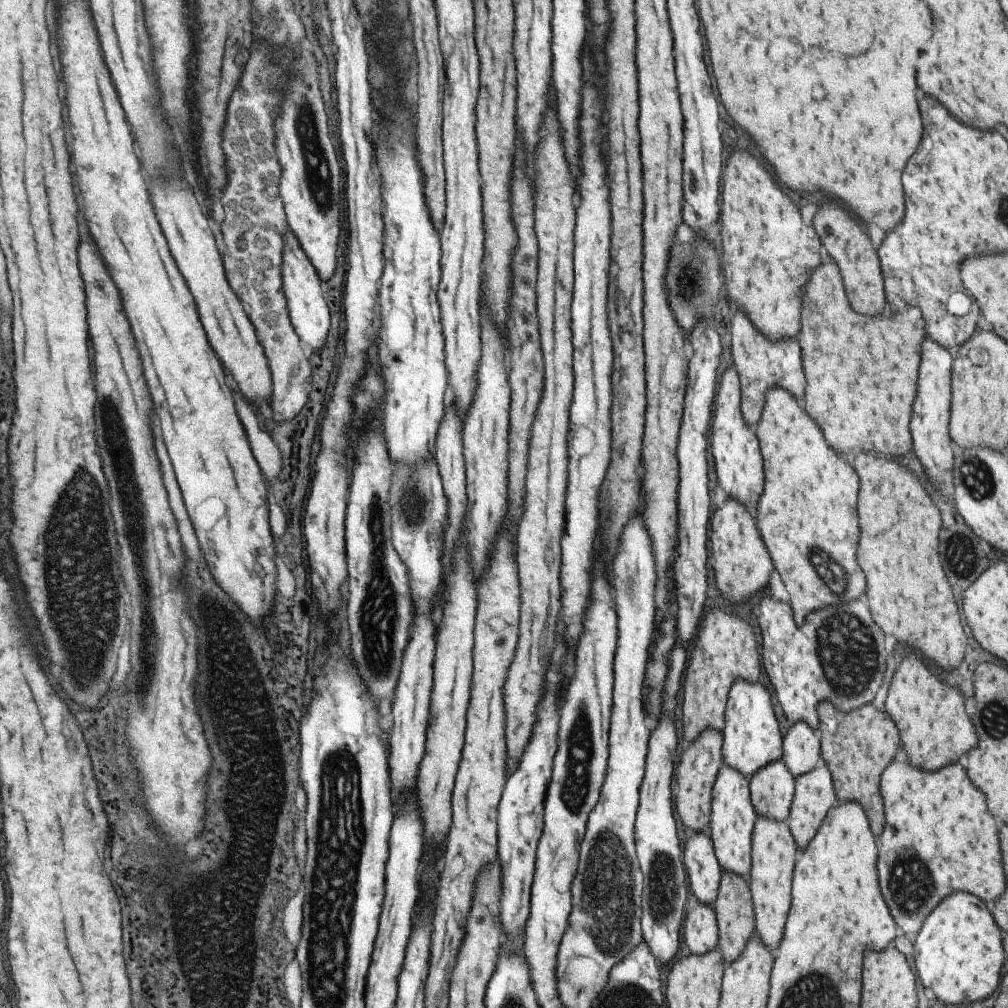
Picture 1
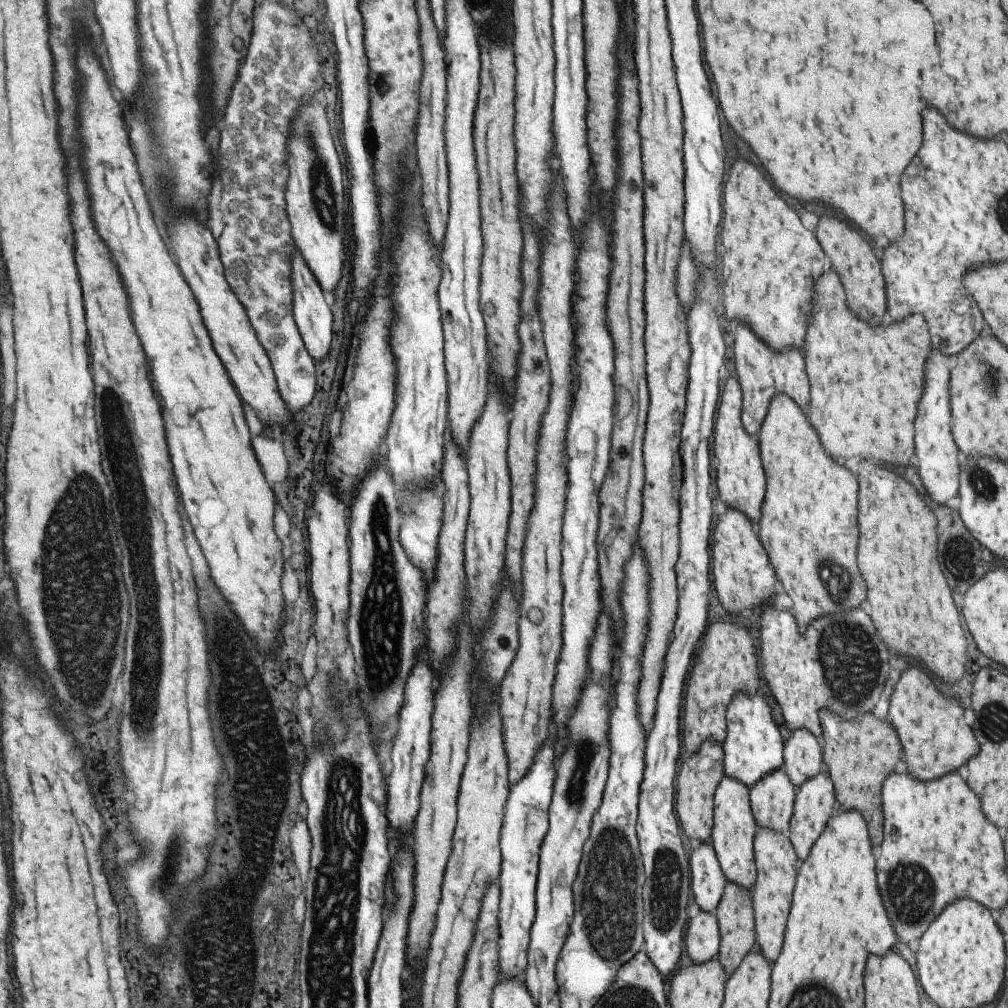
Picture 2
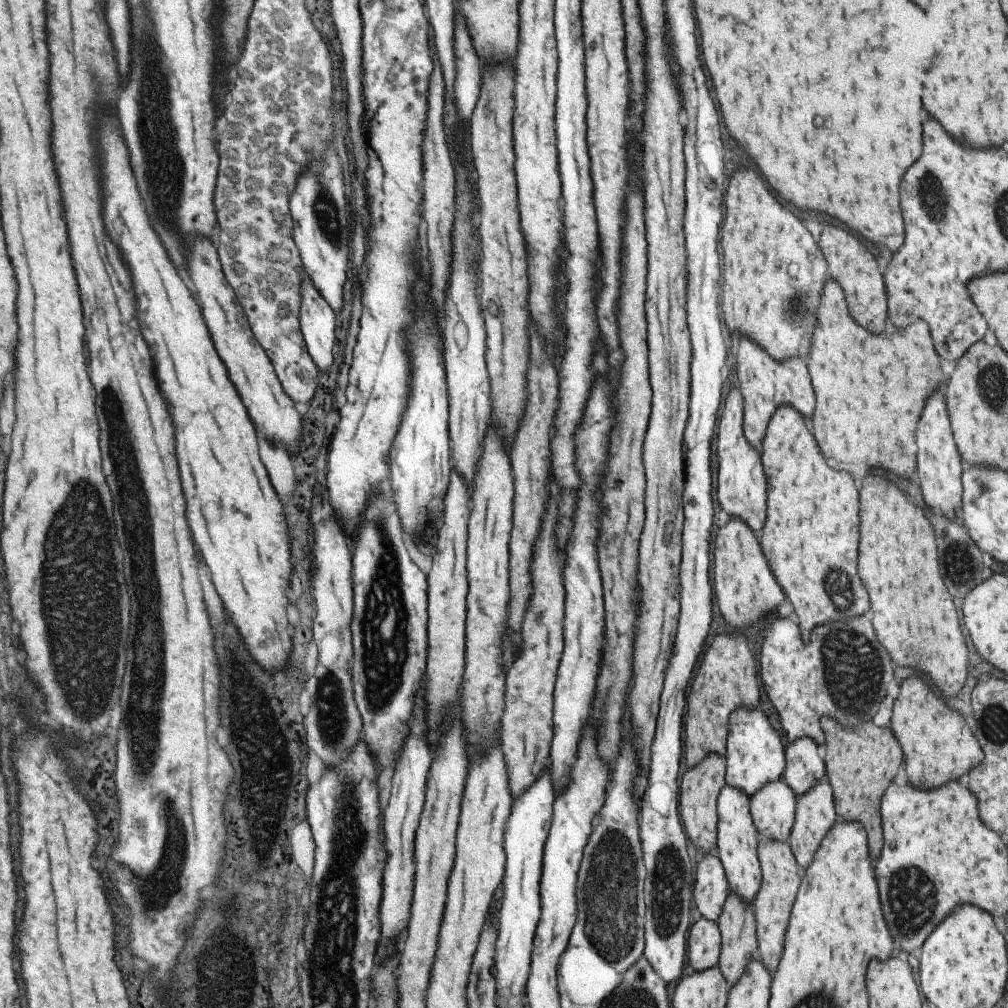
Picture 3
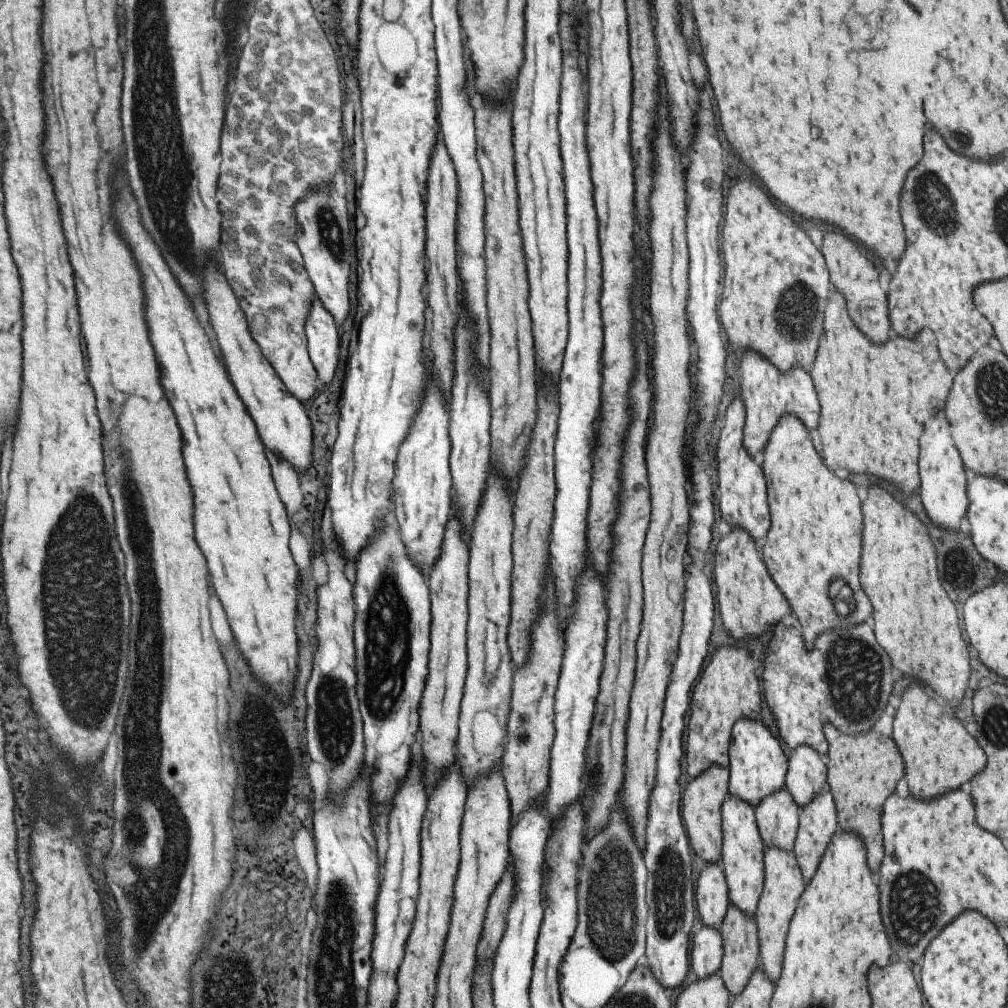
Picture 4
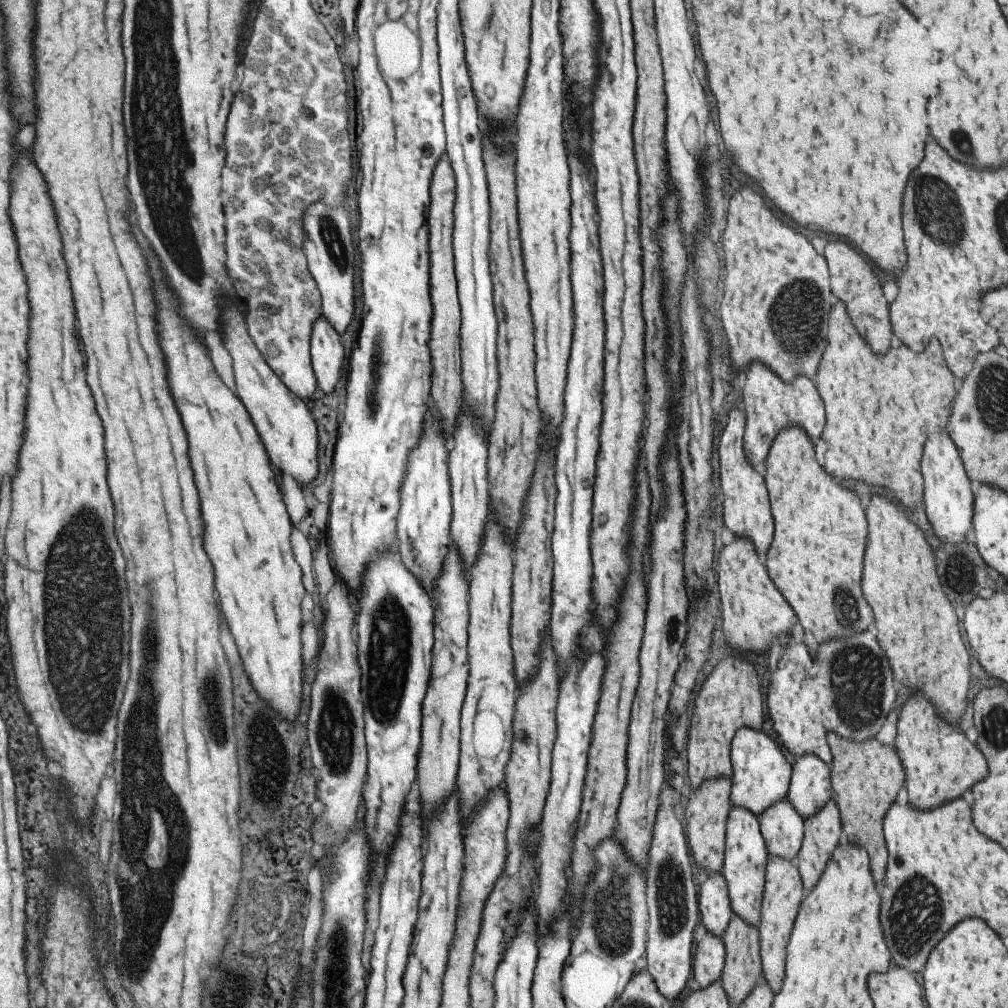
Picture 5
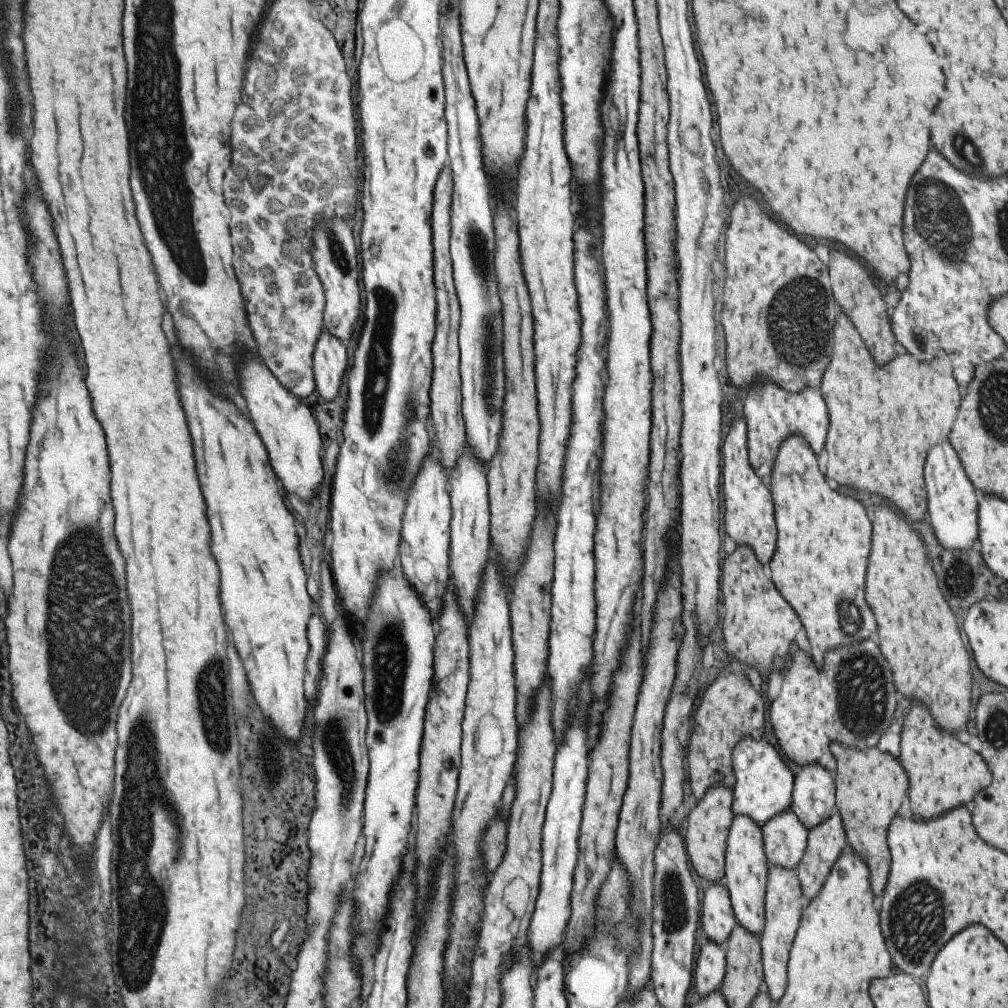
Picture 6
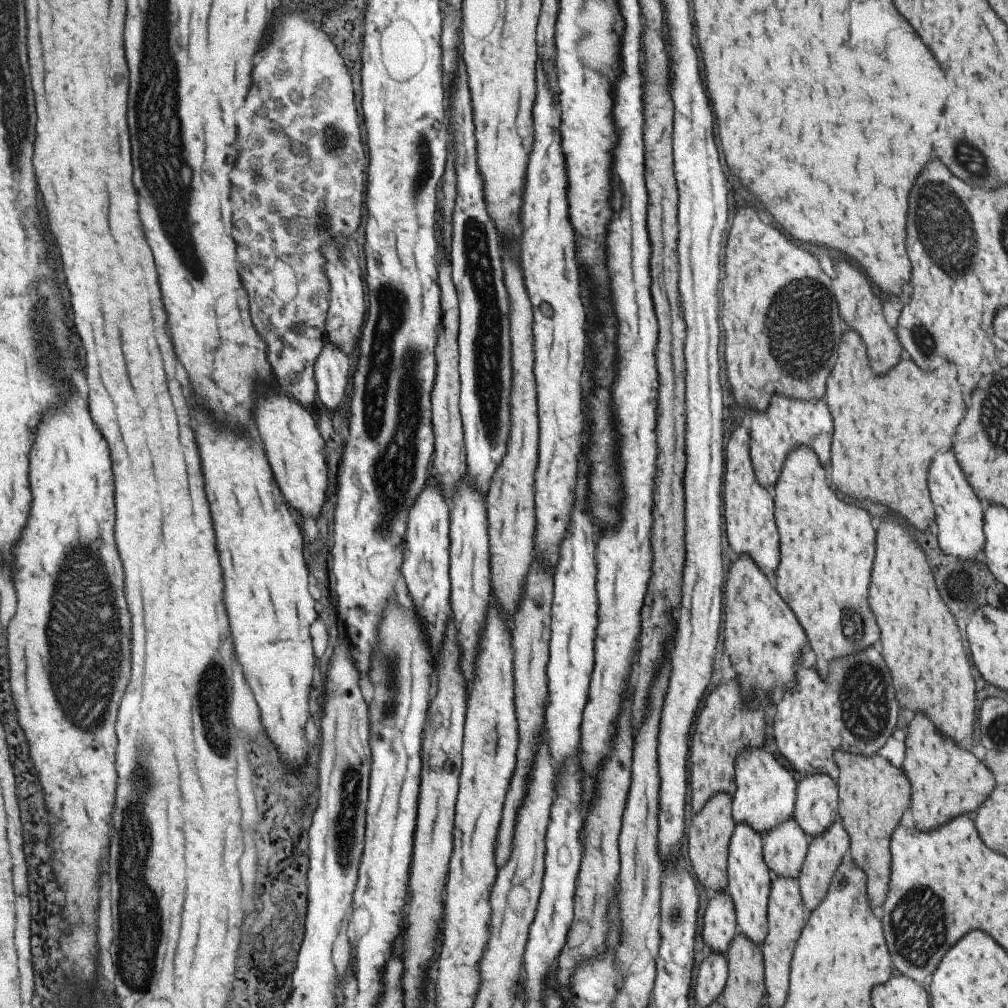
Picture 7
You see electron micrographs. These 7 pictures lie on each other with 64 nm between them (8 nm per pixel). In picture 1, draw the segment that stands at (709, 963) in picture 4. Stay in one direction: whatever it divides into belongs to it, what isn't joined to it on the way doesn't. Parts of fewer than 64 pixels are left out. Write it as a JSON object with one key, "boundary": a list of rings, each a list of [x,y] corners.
{"boundary":[[[695,904],[687,914],[681,928],[681,943],[693,956],[701,956],[717,948],[718,930],[712,907]]]}

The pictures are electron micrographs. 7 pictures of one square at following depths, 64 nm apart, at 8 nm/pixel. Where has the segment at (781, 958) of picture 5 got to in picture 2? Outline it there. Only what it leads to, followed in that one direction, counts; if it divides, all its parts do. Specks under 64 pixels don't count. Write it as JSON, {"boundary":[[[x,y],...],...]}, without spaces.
{"boundary":[[[756,828],[752,850],[757,872],[750,890],[754,914],[755,947],[772,965],[781,950],[799,860],[793,852],[787,835],[773,832],[769,828]]]}

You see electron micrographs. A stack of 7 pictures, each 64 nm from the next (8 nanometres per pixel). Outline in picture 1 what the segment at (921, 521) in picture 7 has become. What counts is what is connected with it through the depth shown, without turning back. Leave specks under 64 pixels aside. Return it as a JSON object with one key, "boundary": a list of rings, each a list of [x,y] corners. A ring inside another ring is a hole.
{"boundary":[[[824,257],[822,263],[815,268],[815,272],[811,274],[811,280],[809,280],[809,286],[805,286],[805,294],[803,294],[803,300],[801,300],[801,318],[799,318],[799,332],[795,334],[795,339],[798,342],[801,350],[801,368],[803,368],[803,374],[805,374],[805,392],[800,400],[801,405],[804,407],[805,412],[809,415],[809,418],[813,419],[823,428],[823,436],[825,436],[825,442],[833,448],[833,450],[845,450],[849,444],[857,444],[857,448],[861,450],[867,450],[871,454],[887,454],[887,456],[901,456],[905,454],[909,448],[911,448],[911,438],[909,438],[909,412],[911,412],[911,400],[913,400],[913,394],[915,394],[915,378],[917,378],[917,366],[919,366],[919,342],[923,340],[923,336],[926,337],[925,328],[923,328],[924,320],[922,312],[917,307],[906,306],[903,310],[897,312],[897,319],[899,321],[899,334],[889,334],[891,330],[891,324],[893,320],[891,318],[885,318],[883,314],[879,316],[873,316],[873,318],[867,318],[867,316],[861,316],[857,314],[855,310],[851,310],[851,306],[847,304],[847,297],[842,287],[842,280],[837,270],[835,263],[828,258]],[[893,342],[893,346],[891,346]],[[853,412],[859,412],[859,422],[855,420],[853,422]]]}

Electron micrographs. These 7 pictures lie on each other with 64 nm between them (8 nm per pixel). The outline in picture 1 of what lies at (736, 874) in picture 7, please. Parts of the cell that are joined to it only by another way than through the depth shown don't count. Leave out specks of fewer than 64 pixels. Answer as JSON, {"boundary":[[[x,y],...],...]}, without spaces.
{"boundary":[[[722,764],[713,783],[710,806],[709,826],[706,833],[710,838],[718,865],[727,874],[737,874],[741,878],[747,878],[751,868],[751,833],[756,819],[749,798],[748,778],[743,778],[737,770]]]}

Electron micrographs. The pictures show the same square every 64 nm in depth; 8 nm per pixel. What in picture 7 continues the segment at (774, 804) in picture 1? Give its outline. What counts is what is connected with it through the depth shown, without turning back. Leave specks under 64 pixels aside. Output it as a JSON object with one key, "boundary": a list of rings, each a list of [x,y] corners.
{"boundary":[[[792,816],[762,835],[762,858],[771,876],[796,879],[809,837]]]}

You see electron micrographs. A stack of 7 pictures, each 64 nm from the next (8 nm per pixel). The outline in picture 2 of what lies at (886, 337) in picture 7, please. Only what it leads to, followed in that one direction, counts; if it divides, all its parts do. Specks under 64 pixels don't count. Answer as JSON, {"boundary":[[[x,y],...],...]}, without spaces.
{"boundary":[[[821,214],[815,228],[817,242],[827,260],[826,267],[840,278],[849,310],[861,320],[875,320],[885,312],[886,294],[880,264],[871,251],[869,242],[849,222],[829,214]]]}

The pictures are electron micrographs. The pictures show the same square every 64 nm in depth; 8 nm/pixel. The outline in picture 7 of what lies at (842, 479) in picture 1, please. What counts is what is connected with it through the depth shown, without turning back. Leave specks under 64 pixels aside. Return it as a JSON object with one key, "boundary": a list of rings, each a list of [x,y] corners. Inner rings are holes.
{"boundary":[[[798,446],[797,450],[789,450],[785,462],[781,464],[781,472],[773,486],[772,499],[775,506],[774,524],[778,533],[778,564],[774,571],[773,588],[802,627],[806,642],[815,655],[816,675],[821,679],[825,679],[830,661],[849,655],[849,652],[856,652],[857,648],[865,648],[879,638],[875,620],[865,602],[875,532],[867,512],[851,502],[841,500],[829,486],[825,486],[824,476],[823,467],[813,451],[808,446]],[[847,610],[857,612],[861,622],[859,616],[853,614],[854,624],[847,624]],[[853,626],[858,628],[856,633],[861,640],[855,640]]]}

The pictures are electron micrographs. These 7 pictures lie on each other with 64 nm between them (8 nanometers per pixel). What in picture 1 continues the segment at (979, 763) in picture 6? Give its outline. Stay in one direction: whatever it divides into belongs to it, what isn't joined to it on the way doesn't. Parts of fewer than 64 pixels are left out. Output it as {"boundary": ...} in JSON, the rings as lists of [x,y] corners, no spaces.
{"boundary":[[[907,654],[897,672],[891,676],[884,711],[895,722],[899,740],[903,742],[909,762],[925,772],[935,772],[955,762],[959,754],[977,744],[975,730],[967,714],[963,698],[956,687],[943,684],[917,656]]]}

